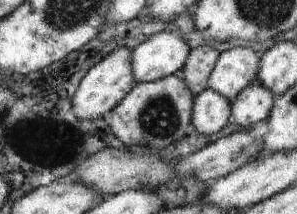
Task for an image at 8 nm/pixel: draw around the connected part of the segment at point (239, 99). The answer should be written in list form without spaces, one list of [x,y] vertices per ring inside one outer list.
[[[260,83],[245,87],[231,101],[230,121],[240,125],[244,130],[252,129],[255,123],[264,121],[274,107],[270,89]]]

